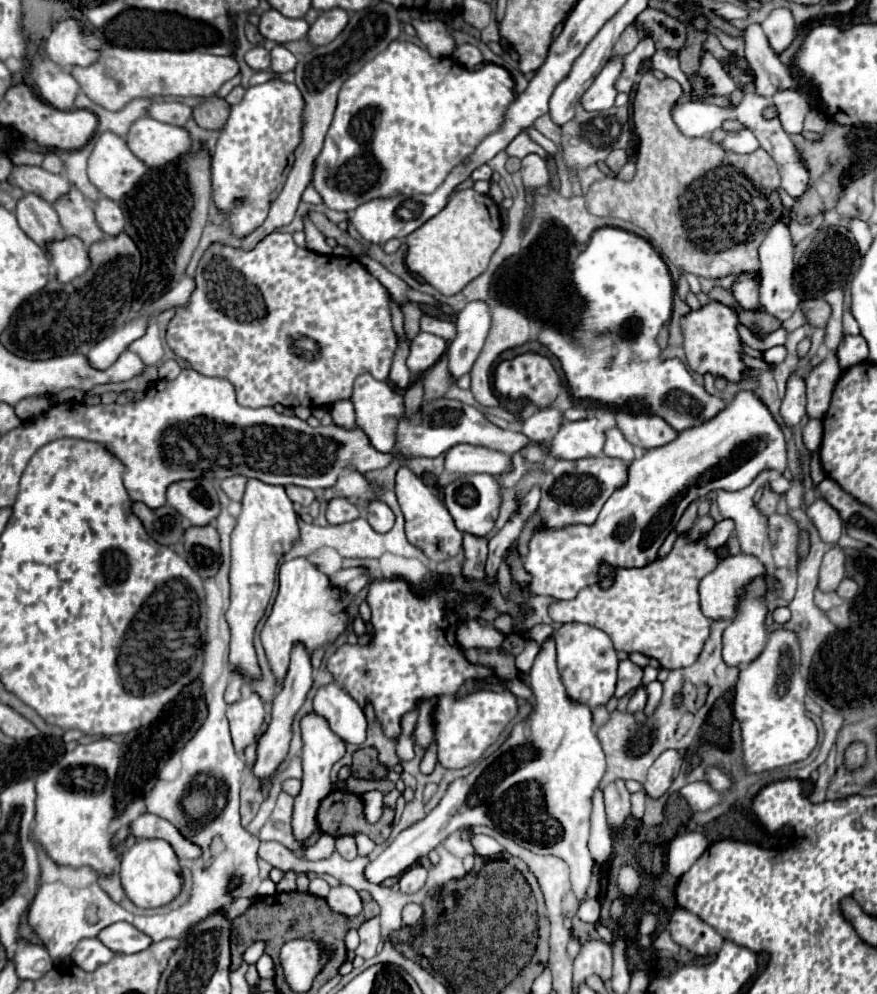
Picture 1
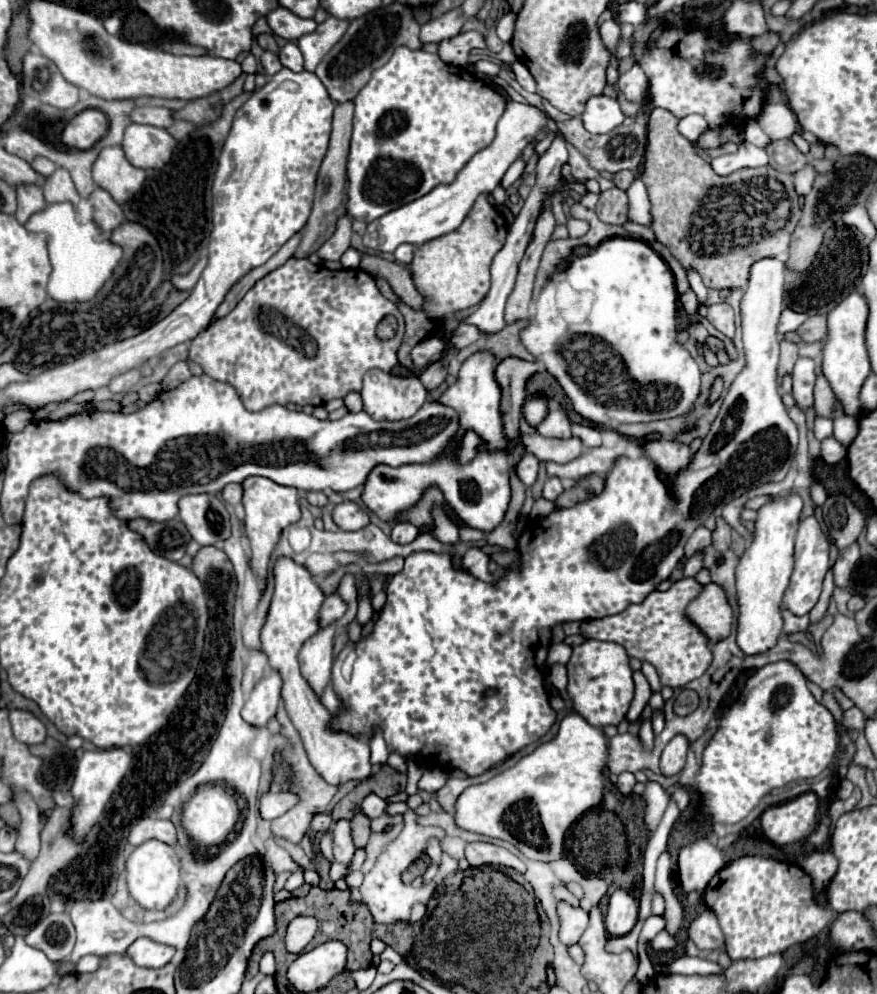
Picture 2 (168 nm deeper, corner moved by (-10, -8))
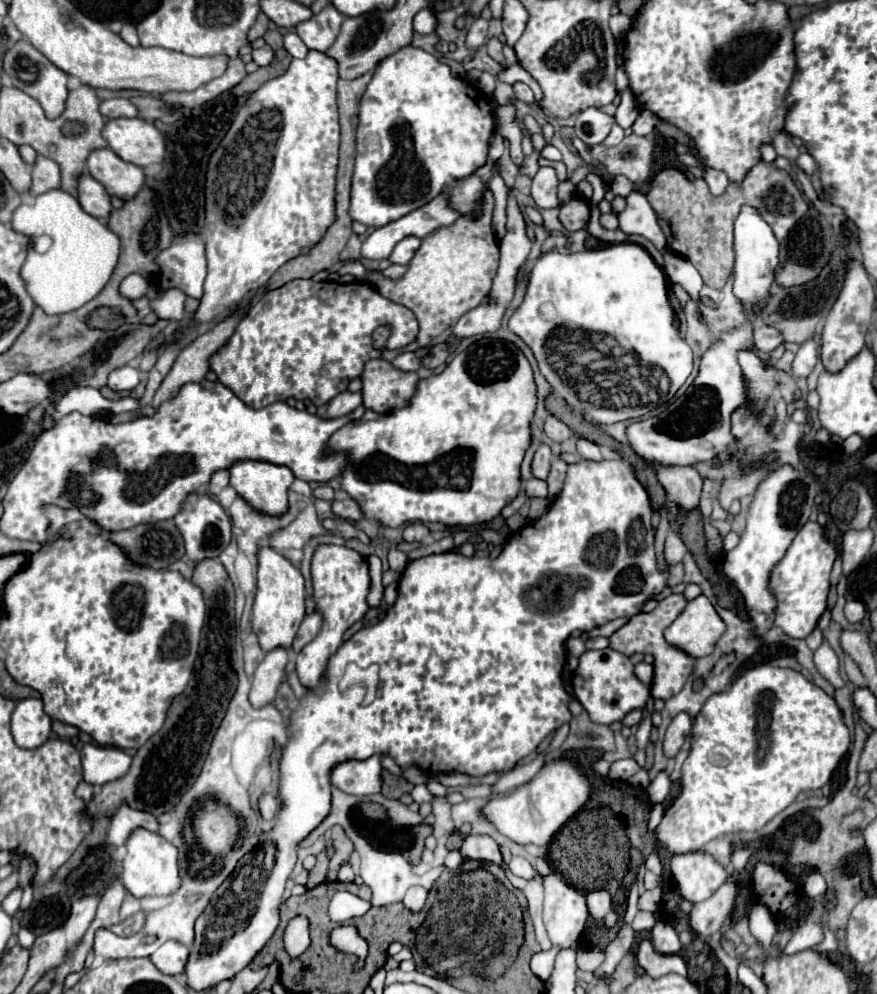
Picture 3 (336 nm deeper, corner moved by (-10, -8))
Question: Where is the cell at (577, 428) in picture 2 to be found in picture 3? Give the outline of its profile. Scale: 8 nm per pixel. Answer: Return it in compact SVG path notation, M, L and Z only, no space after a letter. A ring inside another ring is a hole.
M579 438L579 442L577 442L577 452L579 452L585 460L593 460L593 462L605 460L601 446L597 446L597 444L589 442L589 440L583 440L583 438Z

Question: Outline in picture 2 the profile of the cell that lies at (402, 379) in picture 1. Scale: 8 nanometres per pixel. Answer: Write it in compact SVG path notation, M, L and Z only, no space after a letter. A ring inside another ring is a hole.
M481 194L475 200L463 224L455 232L449 232L445 236L433 238L417 246L413 262L411 262L411 274L413 274L413 282L417 290L425 298L425 304L419 312L399 306L401 314L405 316L405 338L397 352L401 366L411 364L411 358L409 358L411 348L429 336L431 326L437 318L443 318L449 312L471 308L485 298L491 284L489 266L491 266L493 256L501 250L505 242L505 234L507 234L505 216L499 212L499 208L487 202L487 194Z

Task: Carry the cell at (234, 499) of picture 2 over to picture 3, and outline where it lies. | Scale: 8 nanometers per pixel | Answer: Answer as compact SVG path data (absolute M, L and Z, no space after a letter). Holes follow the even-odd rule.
M227 470L215 472L215 476L211 476L211 480L207 482L207 488L211 490L211 494L219 494L225 486L229 486L229 472Z

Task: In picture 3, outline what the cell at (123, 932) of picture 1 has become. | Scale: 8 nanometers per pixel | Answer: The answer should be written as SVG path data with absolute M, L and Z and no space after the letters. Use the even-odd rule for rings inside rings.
M165 942L153 956L151 962L163 972L163 974L183 974L185 964L189 956L189 946L181 942Z

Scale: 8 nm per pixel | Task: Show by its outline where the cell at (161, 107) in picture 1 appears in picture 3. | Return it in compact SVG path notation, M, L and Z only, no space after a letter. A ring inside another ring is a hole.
M109 98L109 100L103 100L99 104L99 112L105 116L105 118L135 118L137 116L137 108L125 100L125 98Z

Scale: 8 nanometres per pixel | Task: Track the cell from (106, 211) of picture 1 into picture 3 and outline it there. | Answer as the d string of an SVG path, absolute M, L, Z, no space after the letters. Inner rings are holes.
M89 174L79 176L79 192L77 192L77 200L81 204L81 208L95 216L95 218L109 218L111 214L111 198L105 192L105 188L91 178Z

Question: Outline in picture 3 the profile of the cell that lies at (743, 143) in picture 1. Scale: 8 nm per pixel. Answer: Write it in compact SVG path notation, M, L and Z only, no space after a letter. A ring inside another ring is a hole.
M705 170L705 182L709 184L709 190L711 190L711 194L713 196L721 196L723 192L725 192L725 188L727 188L727 178L725 178L725 174L723 172L717 172L717 170Z

